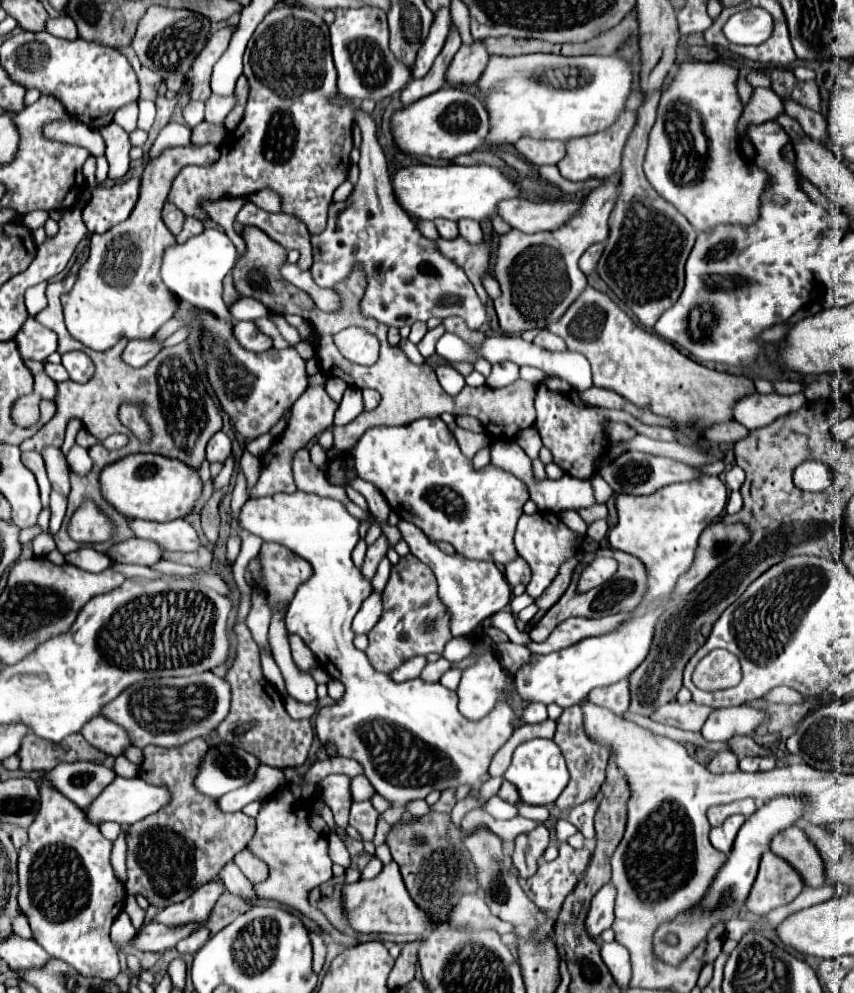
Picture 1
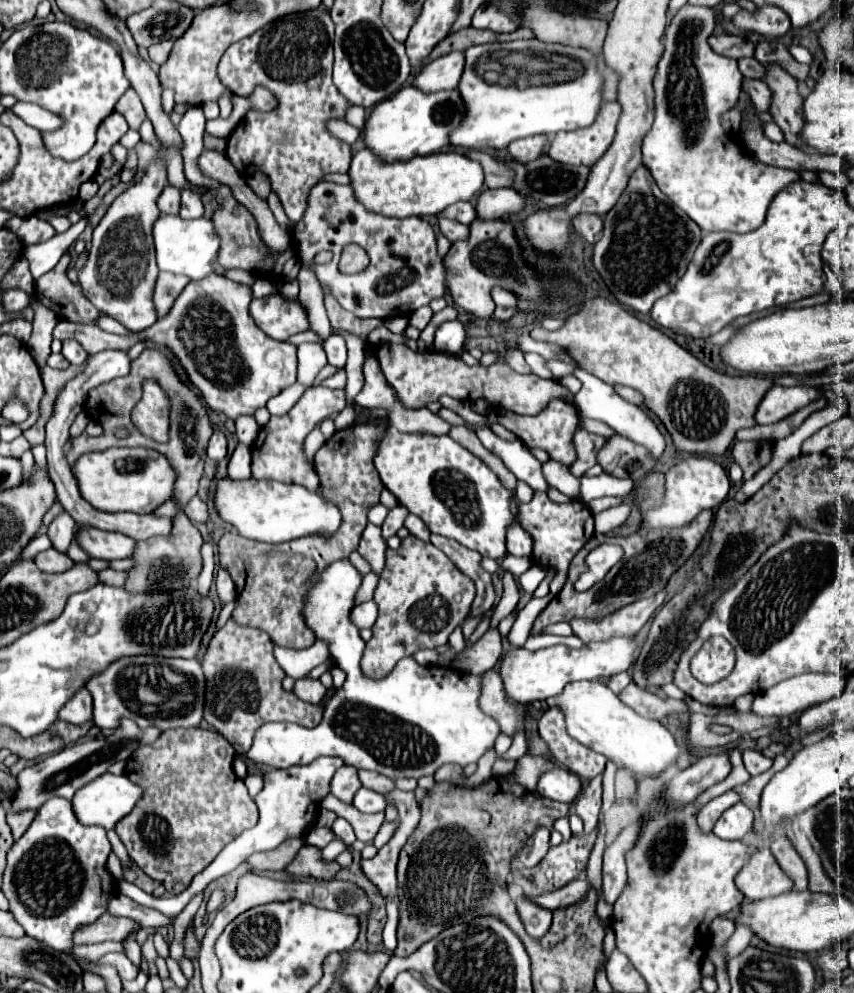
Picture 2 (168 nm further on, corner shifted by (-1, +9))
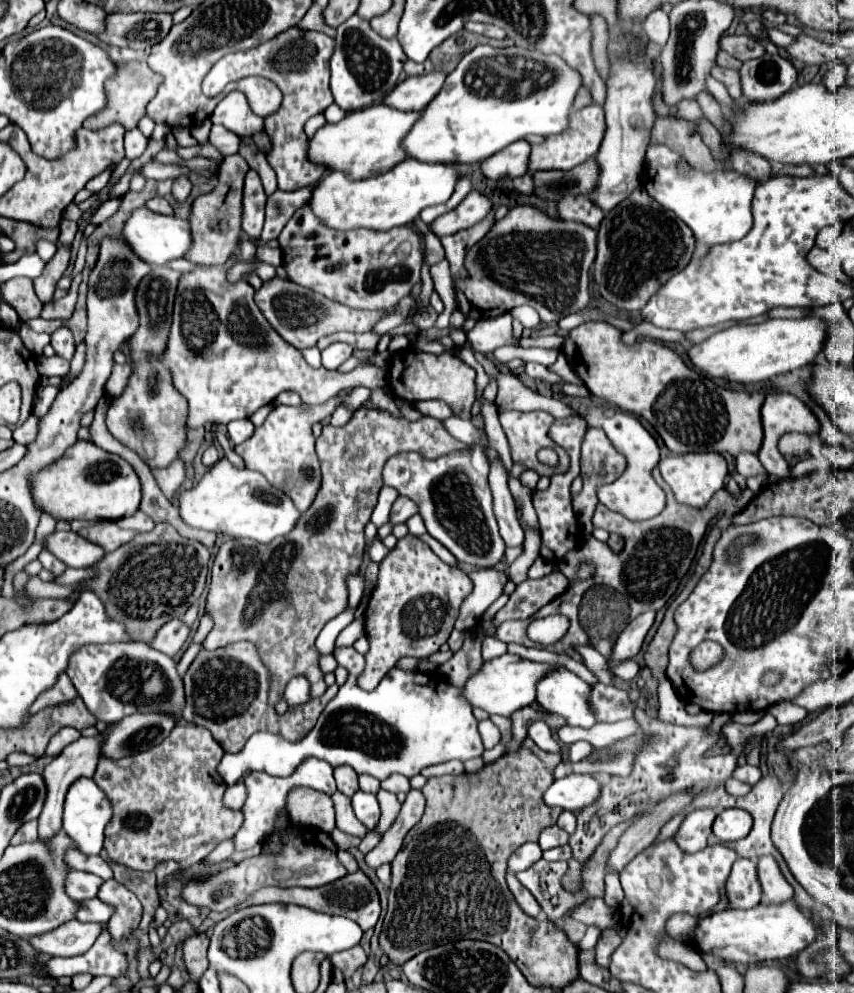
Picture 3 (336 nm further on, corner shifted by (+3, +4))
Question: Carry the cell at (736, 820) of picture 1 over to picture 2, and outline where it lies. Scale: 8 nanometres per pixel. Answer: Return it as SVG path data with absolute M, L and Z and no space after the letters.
M739 802L723 812L723 816L717 820L713 828L713 834L723 840L743 840L749 836L753 822L755 822L753 810Z

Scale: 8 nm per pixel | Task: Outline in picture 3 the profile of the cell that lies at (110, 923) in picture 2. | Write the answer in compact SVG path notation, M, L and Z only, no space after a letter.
M75 919L75 921L67 921L67 925L59 925L59 929L53 929L51 933L41 933L41 937L27 937L27 941L39 953L51 957L71 957L91 949L99 933L101 933L101 925L79 923Z

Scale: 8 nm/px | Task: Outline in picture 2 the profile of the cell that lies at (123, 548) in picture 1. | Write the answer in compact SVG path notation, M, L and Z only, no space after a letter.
M85 528L75 534L81 548L91 558L103 558L103 560L117 560L117 558L131 558L135 552L135 544L129 536L123 536L121 532L105 532L97 528Z

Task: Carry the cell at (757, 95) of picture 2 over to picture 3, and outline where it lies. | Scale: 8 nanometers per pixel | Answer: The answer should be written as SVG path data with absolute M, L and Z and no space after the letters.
M715 65L715 69L711 71L711 75L713 75L715 79L719 79L719 81L727 87L727 91L729 91L729 95L731 95L733 99L743 97L741 85L739 85L739 71L733 71L733 69L725 69L725 67Z

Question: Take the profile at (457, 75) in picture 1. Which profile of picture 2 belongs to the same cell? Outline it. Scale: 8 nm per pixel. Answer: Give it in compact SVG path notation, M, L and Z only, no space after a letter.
M449 52L423 66L413 80L413 86L421 88L423 92L457 88L463 74L463 64L465 64L465 52Z

